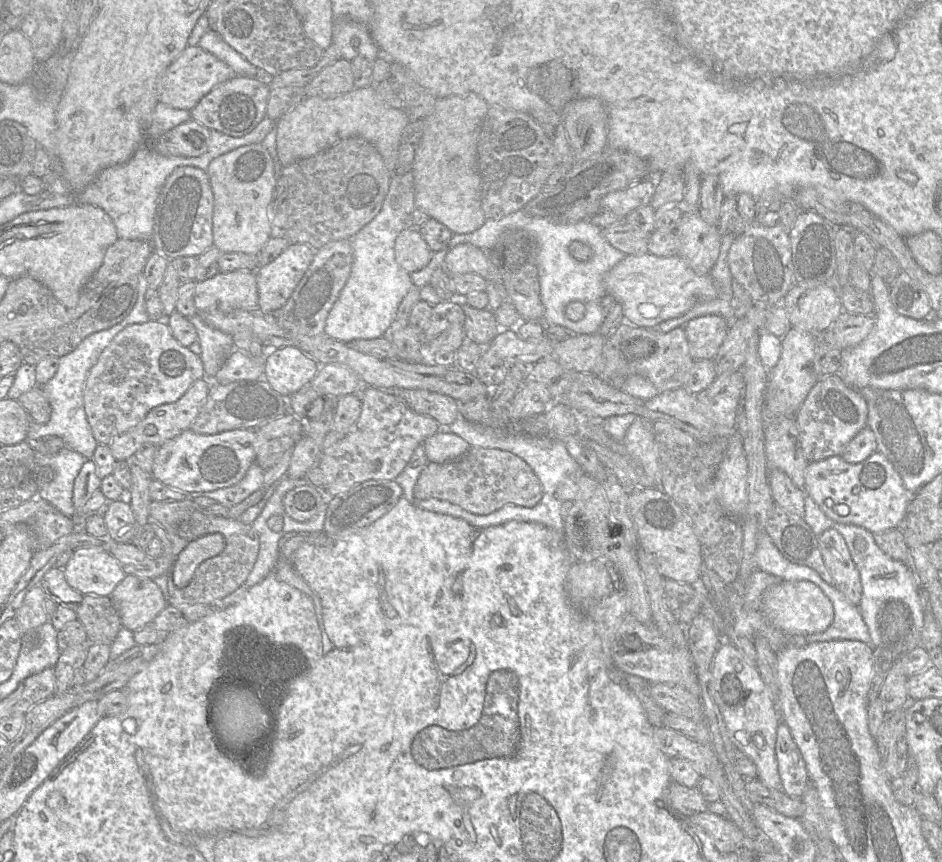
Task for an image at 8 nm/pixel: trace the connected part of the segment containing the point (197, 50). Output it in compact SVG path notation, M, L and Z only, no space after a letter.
M198 45L187 46L160 78L158 99L173 109L191 111L215 86L235 76L233 69L213 54Z

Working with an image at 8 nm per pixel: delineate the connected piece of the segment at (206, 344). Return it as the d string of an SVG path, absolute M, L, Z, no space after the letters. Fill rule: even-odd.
M200 313L187 318L194 325L198 335L205 376L214 379L216 373L234 351L233 339L230 335L207 325Z

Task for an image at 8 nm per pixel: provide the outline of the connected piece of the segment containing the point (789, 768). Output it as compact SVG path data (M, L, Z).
M783 719L777 728L775 753L781 789L791 797L801 798L810 783L809 777L802 754Z

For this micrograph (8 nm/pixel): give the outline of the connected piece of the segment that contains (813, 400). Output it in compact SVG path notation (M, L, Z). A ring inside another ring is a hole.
M838 373L818 379L796 414L799 440L806 459L811 462L840 456L845 446L865 426L867 426L868 406L857 389L847 385Z

